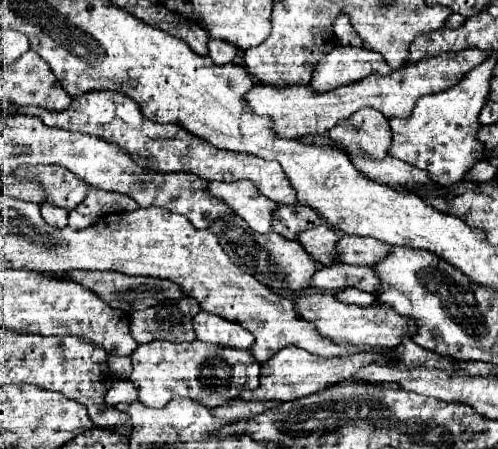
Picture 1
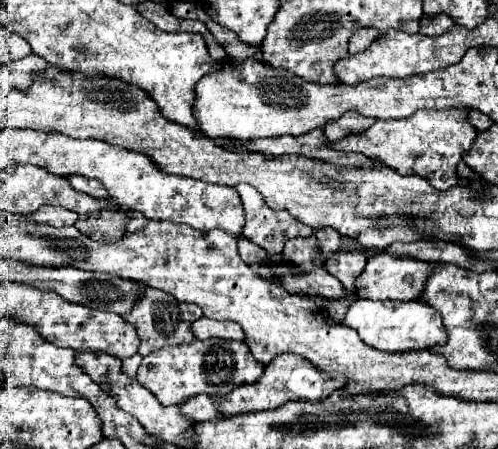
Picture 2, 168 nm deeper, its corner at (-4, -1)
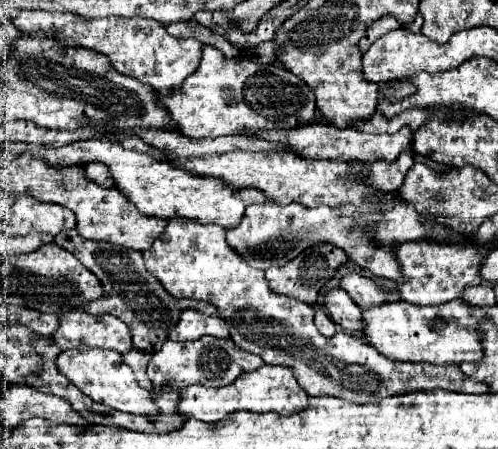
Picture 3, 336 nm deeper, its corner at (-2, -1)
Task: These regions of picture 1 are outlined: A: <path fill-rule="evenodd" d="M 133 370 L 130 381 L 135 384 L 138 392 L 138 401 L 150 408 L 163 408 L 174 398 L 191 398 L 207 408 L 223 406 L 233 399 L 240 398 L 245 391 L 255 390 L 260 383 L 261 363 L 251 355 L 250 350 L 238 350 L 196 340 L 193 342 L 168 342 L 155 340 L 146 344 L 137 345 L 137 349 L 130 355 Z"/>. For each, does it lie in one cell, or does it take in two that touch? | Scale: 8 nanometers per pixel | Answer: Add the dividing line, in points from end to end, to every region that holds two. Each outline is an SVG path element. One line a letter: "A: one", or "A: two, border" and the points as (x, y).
A: one

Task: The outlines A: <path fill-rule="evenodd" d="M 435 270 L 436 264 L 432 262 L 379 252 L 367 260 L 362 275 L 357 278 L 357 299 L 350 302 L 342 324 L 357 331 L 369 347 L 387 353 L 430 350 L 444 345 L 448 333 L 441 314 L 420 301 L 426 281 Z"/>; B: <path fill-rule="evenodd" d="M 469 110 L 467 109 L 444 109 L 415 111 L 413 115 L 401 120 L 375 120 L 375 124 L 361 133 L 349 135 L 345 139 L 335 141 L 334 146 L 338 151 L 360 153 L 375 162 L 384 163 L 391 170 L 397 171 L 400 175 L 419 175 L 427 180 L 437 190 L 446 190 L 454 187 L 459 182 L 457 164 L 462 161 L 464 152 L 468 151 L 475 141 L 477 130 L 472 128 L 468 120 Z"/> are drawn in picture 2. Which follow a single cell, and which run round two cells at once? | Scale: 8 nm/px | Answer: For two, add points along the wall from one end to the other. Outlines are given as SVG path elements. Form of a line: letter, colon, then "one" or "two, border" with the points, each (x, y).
A: two, border (357, 298), (388, 299), (419, 300)
B: one

